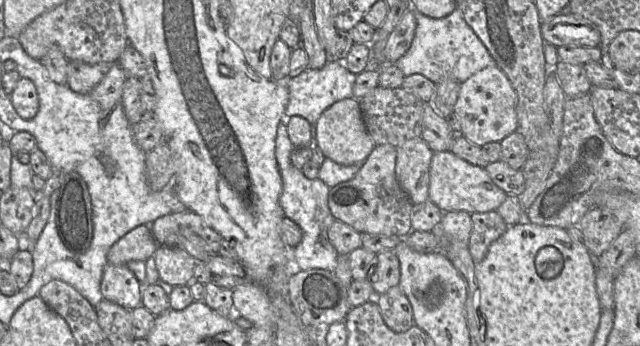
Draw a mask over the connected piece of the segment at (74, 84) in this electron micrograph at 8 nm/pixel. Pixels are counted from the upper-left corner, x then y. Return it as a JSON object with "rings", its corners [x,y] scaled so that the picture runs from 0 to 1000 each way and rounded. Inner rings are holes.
{"rings":[[[106,176],[105,246],[119,269],[136,272],[161,228],[172,194],[169,182]]]}

